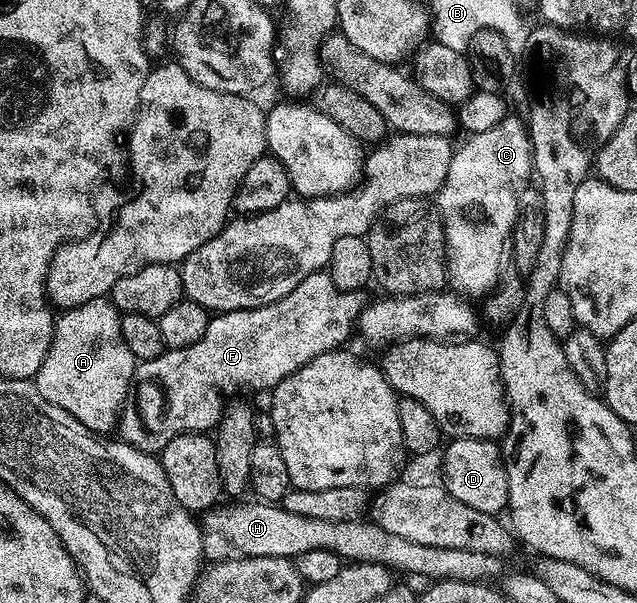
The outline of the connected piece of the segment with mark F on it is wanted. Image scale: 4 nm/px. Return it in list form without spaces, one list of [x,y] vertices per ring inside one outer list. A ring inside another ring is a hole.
[[[327,270],[311,272],[306,278],[302,278],[302,282],[298,282],[298,286],[294,286],[294,290],[290,290],[290,294],[286,294],[282,298],[278,298],[278,302],[270,302],[261,308],[243,308],[242,310],[234,310],[233,312],[221,312],[213,315],[206,326],[206,334],[202,334],[202,338],[198,338],[198,342],[194,342],[194,346],[186,346],[185,348],[169,348],[164,351],[161,356],[153,360],[141,360],[137,363],[136,372],[132,375],[132,390],[128,393],[127,400],[124,401],[124,407],[120,413],[118,421],[118,432],[121,432],[123,443],[132,444],[138,450],[159,454],[164,451],[164,447],[174,438],[186,436],[189,434],[208,434],[215,429],[220,423],[221,416],[226,411],[226,403],[224,399],[232,396],[236,391],[240,392],[264,392],[275,388],[278,382],[282,382],[290,374],[294,374],[294,370],[298,370],[302,366],[306,366],[314,358],[318,358],[318,354],[326,354],[327,352],[335,352],[343,349],[344,344],[351,338],[352,332],[354,336],[354,325],[357,323],[358,317],[362,311],[361,297],[354,292],[344,292],[330,278]]]

